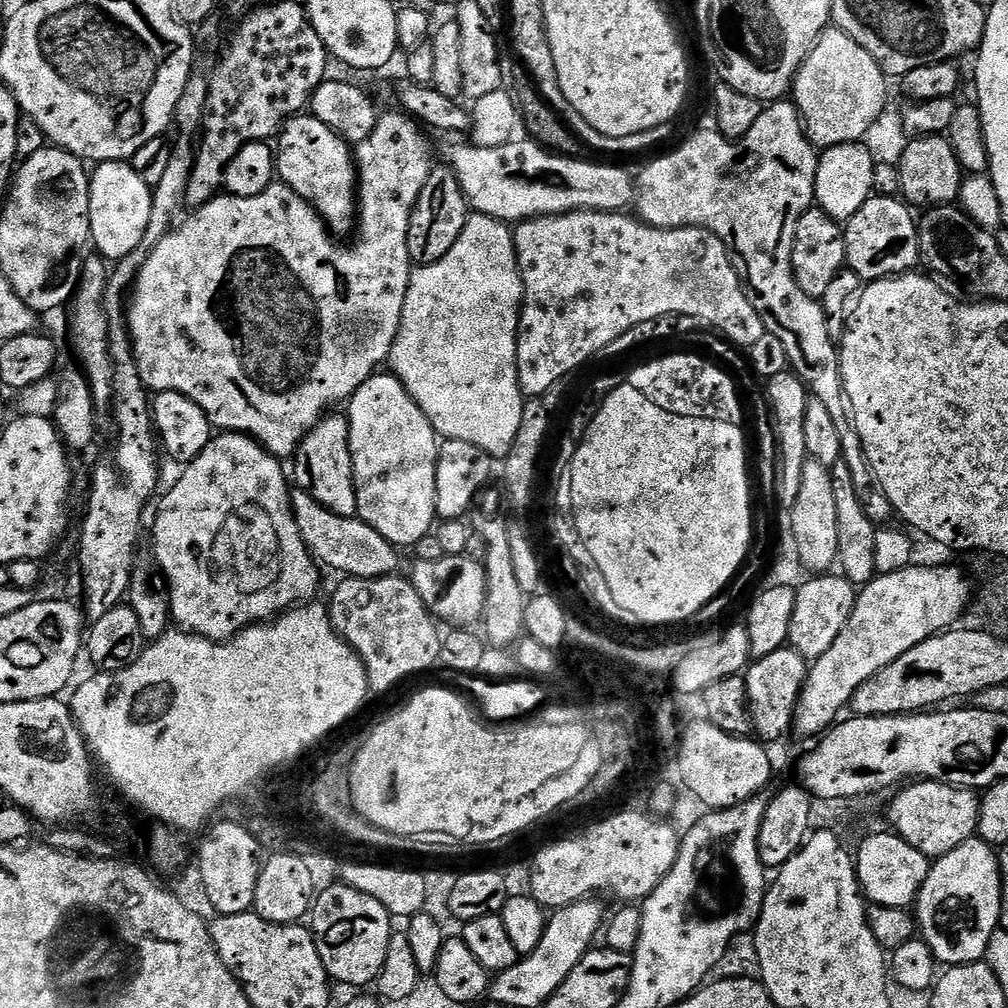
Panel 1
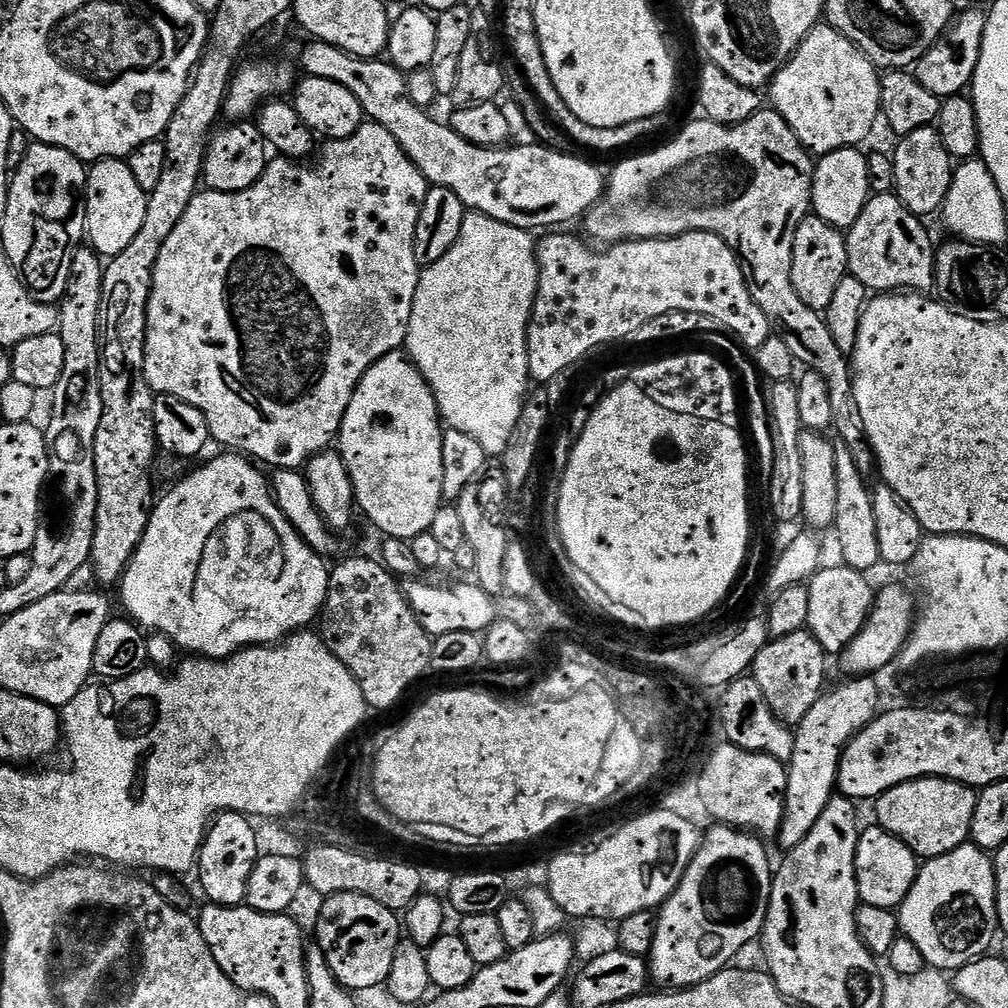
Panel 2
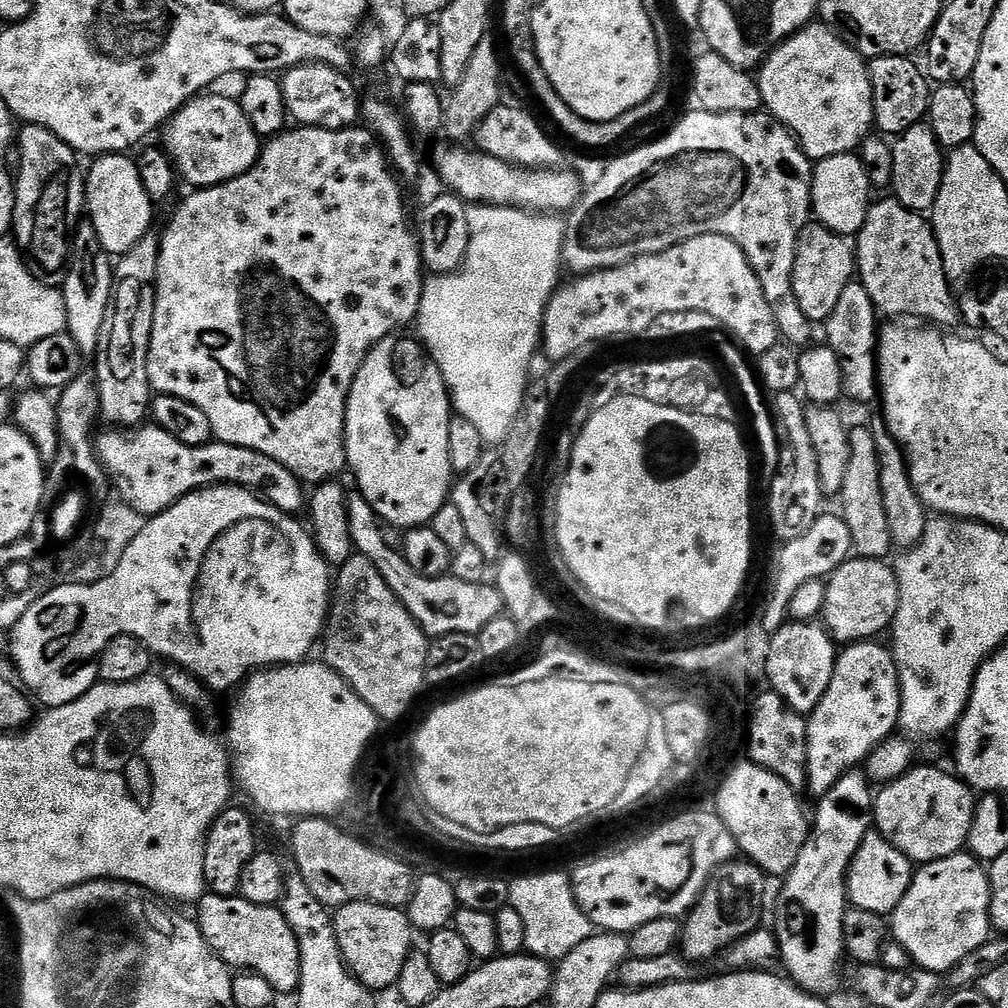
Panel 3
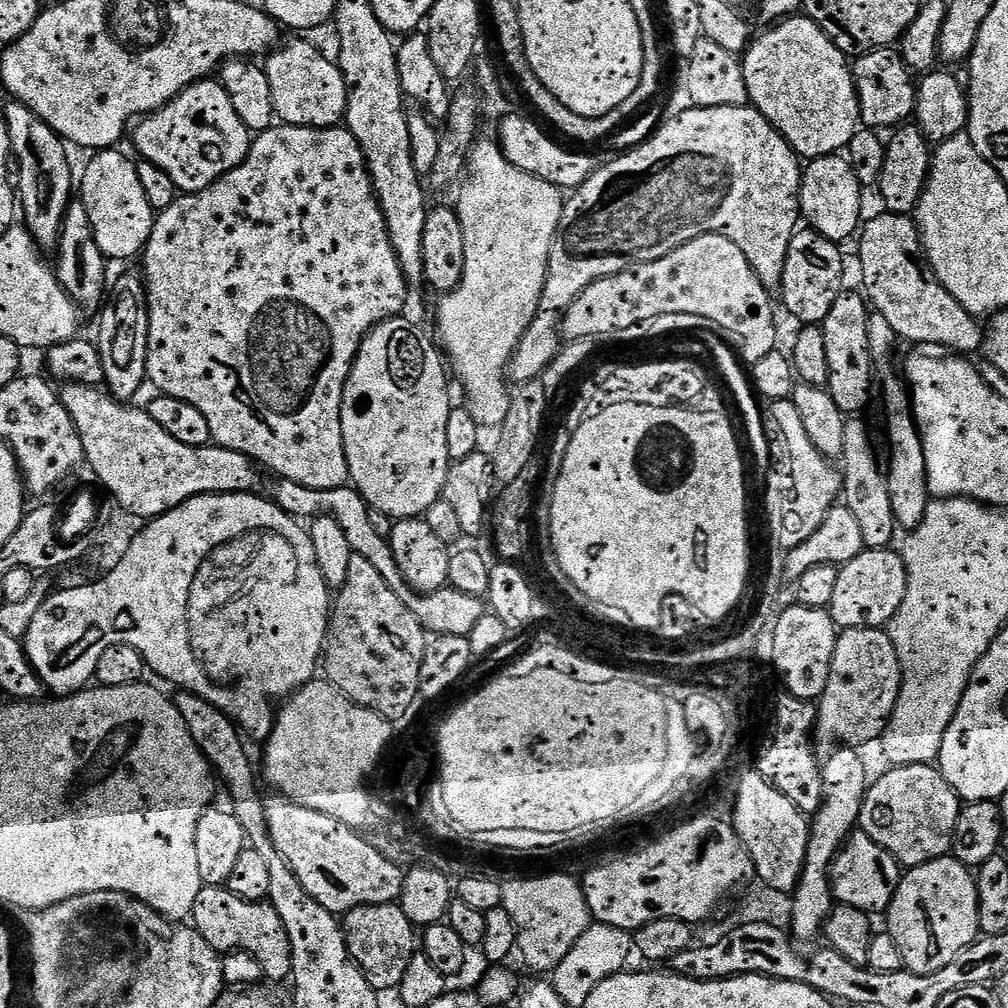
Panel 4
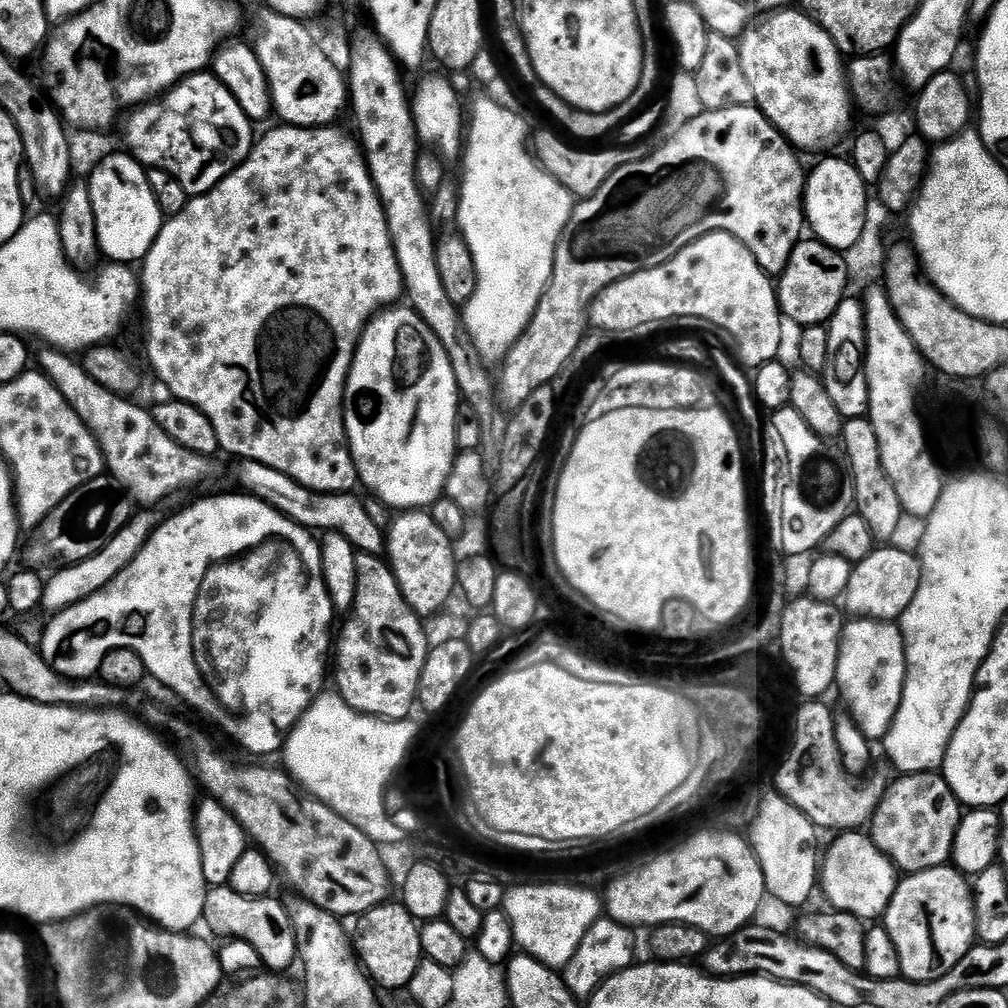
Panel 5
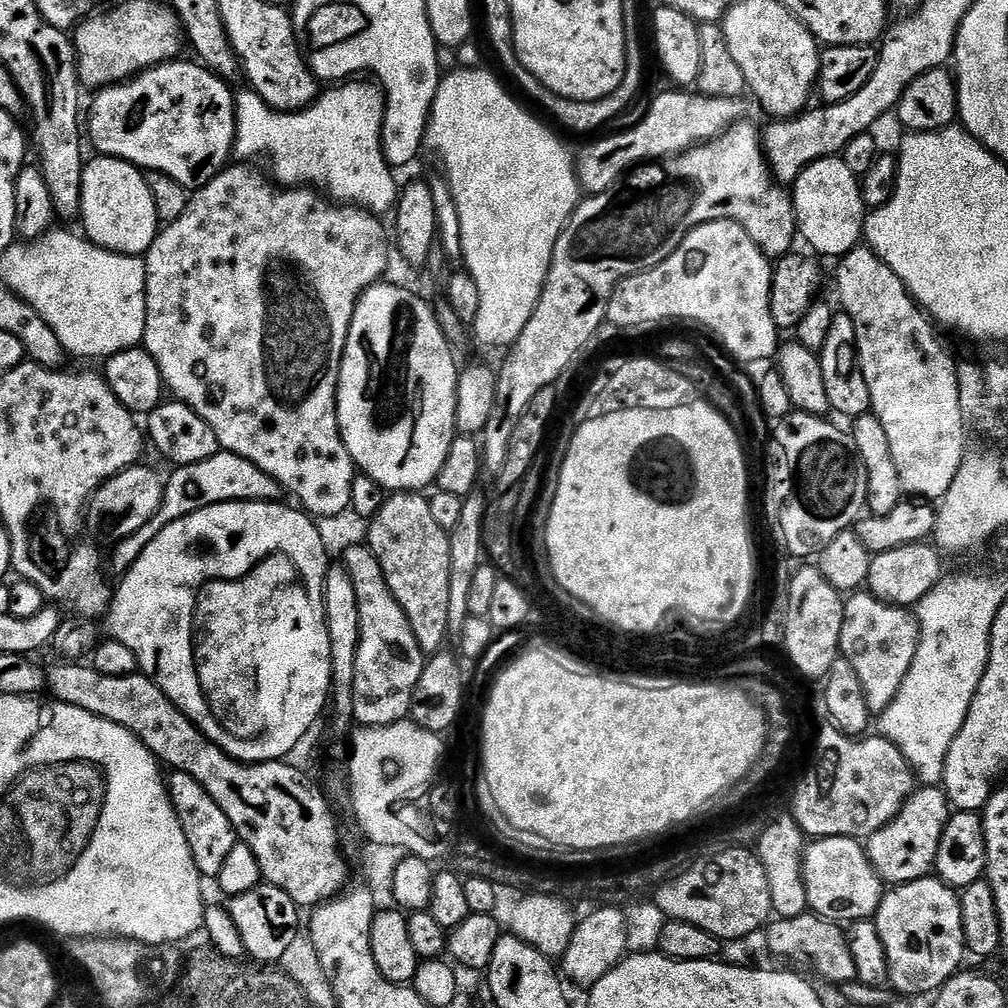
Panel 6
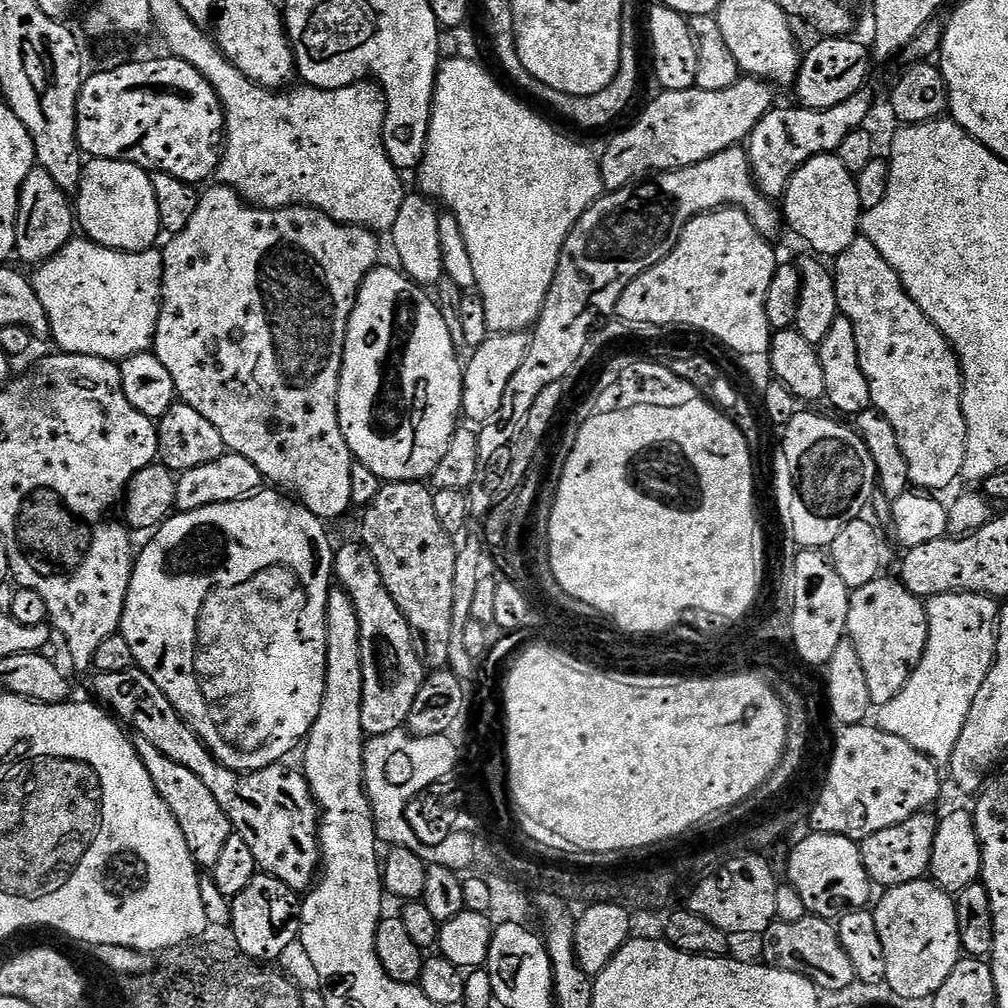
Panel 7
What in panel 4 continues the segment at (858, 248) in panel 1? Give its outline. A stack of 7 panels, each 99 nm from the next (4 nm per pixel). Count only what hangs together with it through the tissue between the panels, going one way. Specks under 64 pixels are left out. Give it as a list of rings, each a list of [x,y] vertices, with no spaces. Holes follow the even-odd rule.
[[[887,210],[881,213],[869,224],[868,221],[865,223],[858,236],[863,291],[875,315],[886,318],[901,341],[937,344],[940,348],[948,348],[940,350],[951,350],[956,354],[979,353],[986,339],[981,321],[970,315],[936,277],[924,251],[917,221],[911,215]]]

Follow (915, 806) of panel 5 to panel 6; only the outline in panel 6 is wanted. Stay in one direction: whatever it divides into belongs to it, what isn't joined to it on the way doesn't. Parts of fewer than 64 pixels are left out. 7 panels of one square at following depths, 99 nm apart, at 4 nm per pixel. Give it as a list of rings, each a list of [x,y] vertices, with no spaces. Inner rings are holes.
[[[917,787],[900,807],[898,815],[866,841],[868,860],[876,868],[880,879],[892,886],[925,879],[935,869],[936,855],[949,815],[950,801],[943,787]]]

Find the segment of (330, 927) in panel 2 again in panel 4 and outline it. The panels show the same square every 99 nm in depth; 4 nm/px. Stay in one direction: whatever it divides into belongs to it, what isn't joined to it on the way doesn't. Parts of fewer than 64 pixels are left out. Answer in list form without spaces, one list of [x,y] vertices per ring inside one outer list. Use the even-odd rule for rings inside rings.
[[[399,903],[367,904],[343,913],[342,927],[344,941],[352,961],[359,966],[366,982],[374,991],[380,993],[390,989],[399,989],[406,975],[406,966],[410,966],[413,956],[418,952],[418,932],[400,909]]]

